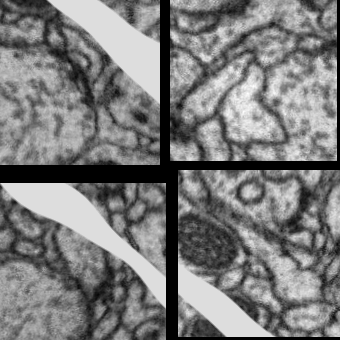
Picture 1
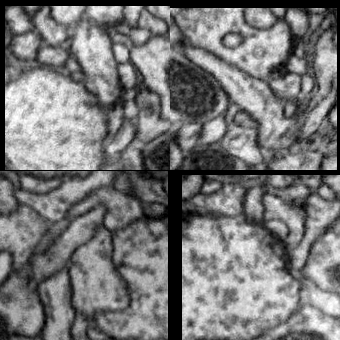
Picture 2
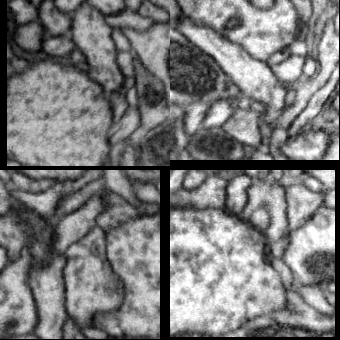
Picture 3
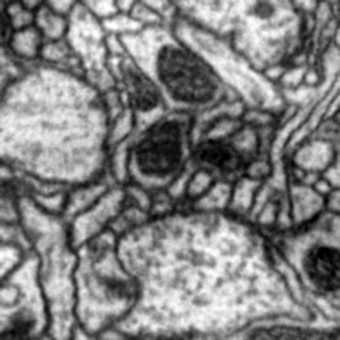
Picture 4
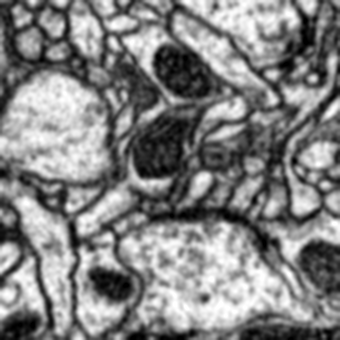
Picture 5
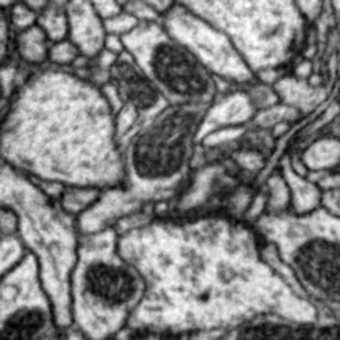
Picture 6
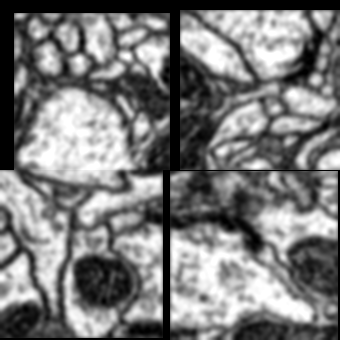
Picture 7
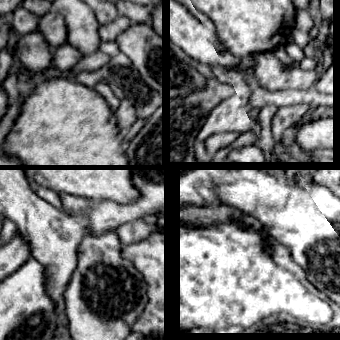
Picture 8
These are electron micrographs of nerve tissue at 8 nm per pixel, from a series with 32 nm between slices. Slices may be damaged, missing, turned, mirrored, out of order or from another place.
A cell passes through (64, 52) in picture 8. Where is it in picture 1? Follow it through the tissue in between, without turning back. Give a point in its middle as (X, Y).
(29, 249)

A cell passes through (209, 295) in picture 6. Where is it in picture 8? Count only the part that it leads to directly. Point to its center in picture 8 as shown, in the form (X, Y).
(219, 276)

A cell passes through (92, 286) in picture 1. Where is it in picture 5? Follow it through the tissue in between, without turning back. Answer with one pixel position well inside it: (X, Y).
(87, 35)

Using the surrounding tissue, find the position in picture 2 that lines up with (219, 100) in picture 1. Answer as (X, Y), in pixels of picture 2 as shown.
(66, 259)

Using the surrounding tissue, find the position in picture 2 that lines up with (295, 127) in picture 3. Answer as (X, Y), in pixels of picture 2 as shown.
(292, 145)

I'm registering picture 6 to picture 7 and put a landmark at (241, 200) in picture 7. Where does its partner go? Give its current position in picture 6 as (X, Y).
(243, 199)

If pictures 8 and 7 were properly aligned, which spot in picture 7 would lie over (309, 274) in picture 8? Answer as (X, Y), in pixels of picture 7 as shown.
(292, 274)

